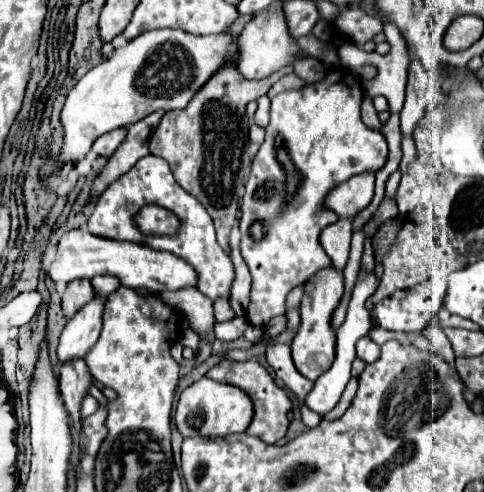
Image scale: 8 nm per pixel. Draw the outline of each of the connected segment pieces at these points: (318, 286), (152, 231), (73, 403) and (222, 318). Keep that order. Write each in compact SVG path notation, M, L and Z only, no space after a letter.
M336 268L318 272L318 276L314 276L306 282L306 294L304 294L304 300L300 306L302 322L292 340L292 360L298 368L298 372L304 374L308 380L316 380L334 362L336 334L332 328L332 312L336 310L336 306L342 298L342 290L344 290L344 278L342 278L342 272L338 272Z
M158 204L142 206L140 212L134 216L134 220L144 236L172 236L180 228L178 216Z
M72 360L72 364L60 366L60 392L64 396L74 426L82 422L80 406L82 400L90 394L90 388L92 388L92 374L88 372L84 360Z
M214 300L214 312L216 312L216 322L226 322L236 316L228 300Z

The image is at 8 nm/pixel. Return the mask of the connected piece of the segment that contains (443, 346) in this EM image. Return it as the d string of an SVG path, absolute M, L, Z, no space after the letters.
M428 326L428 328L424 330L424 334L426 334L428 340L432 342L432 346L434 346L442 356L446 356L446 360L454 362L456 354L454 354L454 350L452 350L452 344L450 344L450 340L446 338L446 334L444 334L442 330L438 330L438 326Z

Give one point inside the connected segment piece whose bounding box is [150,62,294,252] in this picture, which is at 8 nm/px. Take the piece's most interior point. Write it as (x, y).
(206, 144)

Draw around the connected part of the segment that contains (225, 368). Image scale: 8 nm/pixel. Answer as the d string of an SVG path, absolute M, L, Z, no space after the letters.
M222 360L212 370L206 372L206 378L216 380L216 382L224 382L224 384L232 384L232 386L240 388L242 392L248 392L248 396L254 404L254 416L252 416L252 422L250 422L246 434L258 436L260 440L264 440L268 444L276 444L280 438L286 436L286 430L288 430L288 424L290 424L288 412L292 408L290 398L282 388L276 386L276 382L268 374L268 370L258 360L246 360L246 362Z

